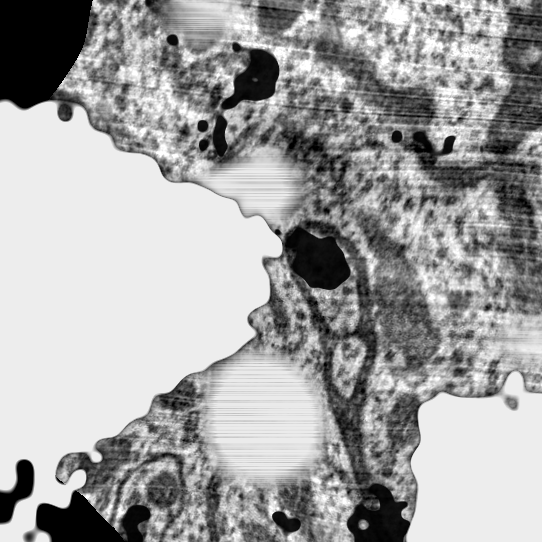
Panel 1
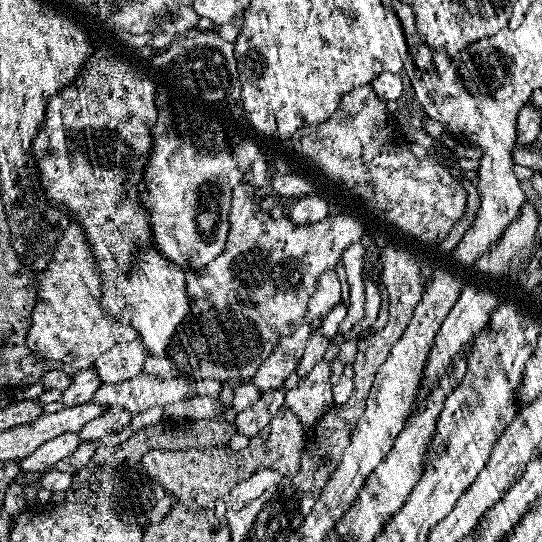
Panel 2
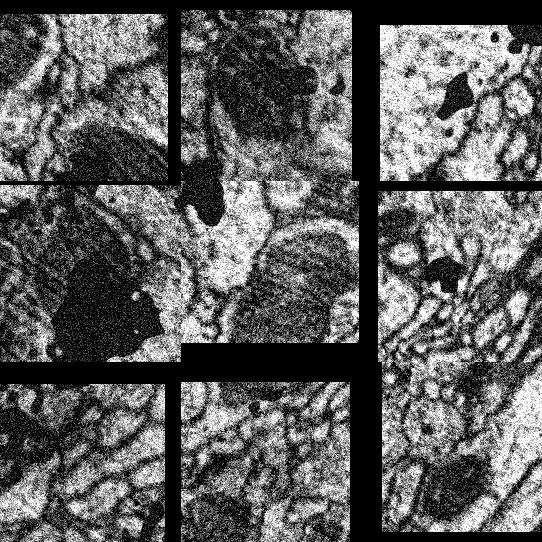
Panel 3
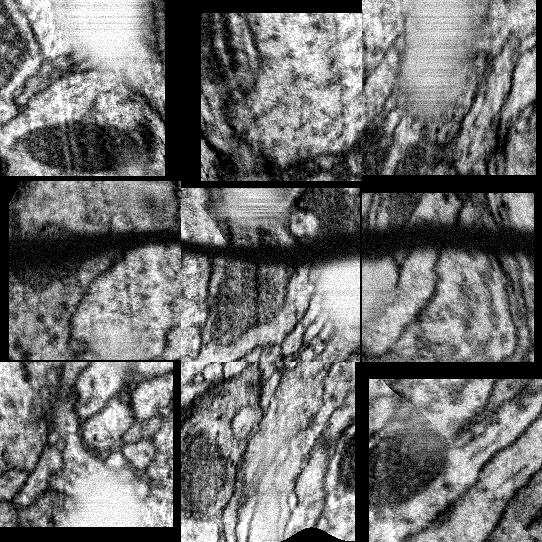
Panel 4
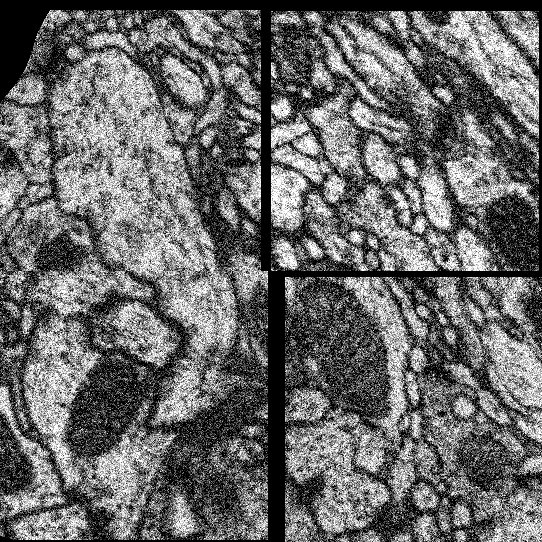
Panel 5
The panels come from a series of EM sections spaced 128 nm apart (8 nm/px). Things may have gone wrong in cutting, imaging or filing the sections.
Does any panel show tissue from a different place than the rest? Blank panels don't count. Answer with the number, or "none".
1

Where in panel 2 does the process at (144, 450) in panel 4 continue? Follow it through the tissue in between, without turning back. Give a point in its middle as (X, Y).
(57, 481)

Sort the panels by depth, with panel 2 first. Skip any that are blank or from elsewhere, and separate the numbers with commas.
2, 3, 4, 5

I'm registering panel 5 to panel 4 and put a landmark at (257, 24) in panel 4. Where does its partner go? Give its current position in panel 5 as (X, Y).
(74, 200)

